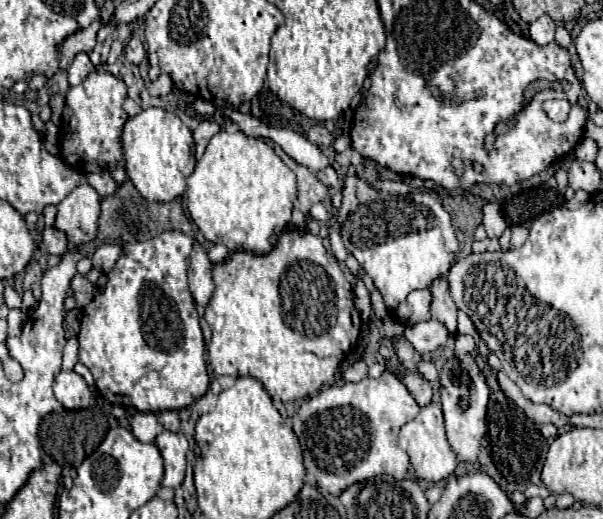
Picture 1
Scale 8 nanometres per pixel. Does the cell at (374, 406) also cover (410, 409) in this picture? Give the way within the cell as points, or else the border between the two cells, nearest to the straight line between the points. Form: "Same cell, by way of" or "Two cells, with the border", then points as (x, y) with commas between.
Same cell, by way of (392, 408)

